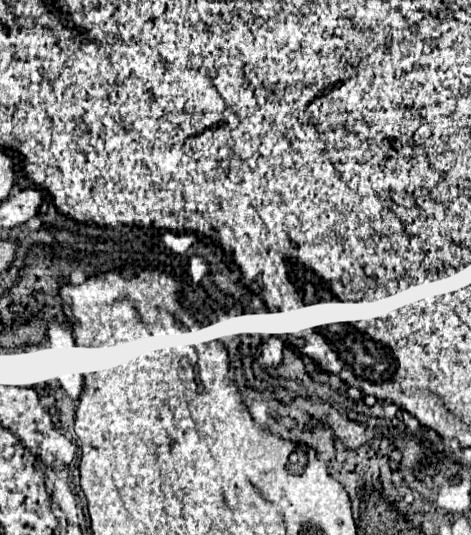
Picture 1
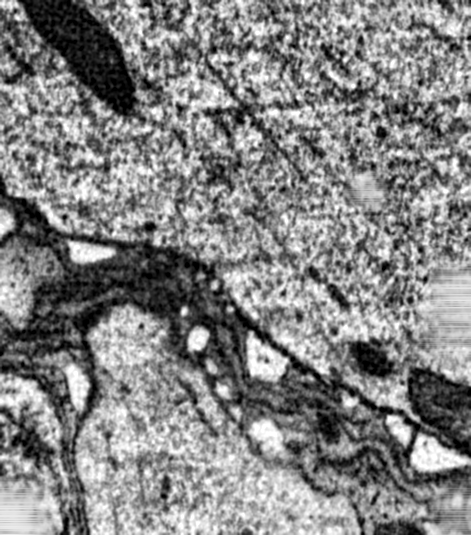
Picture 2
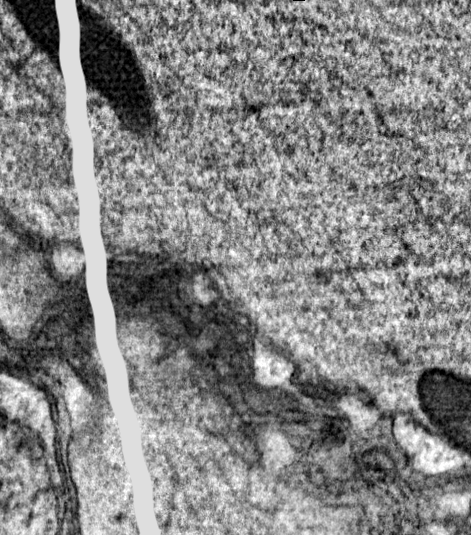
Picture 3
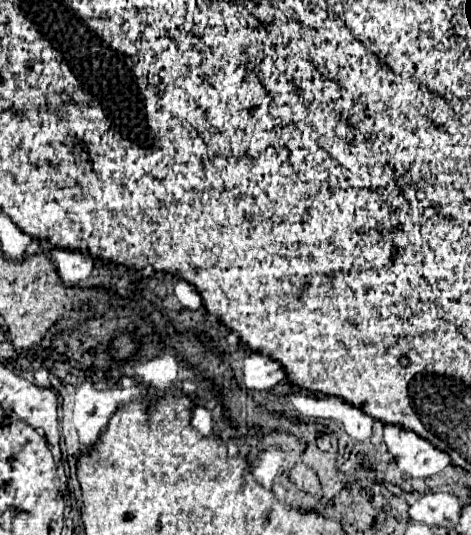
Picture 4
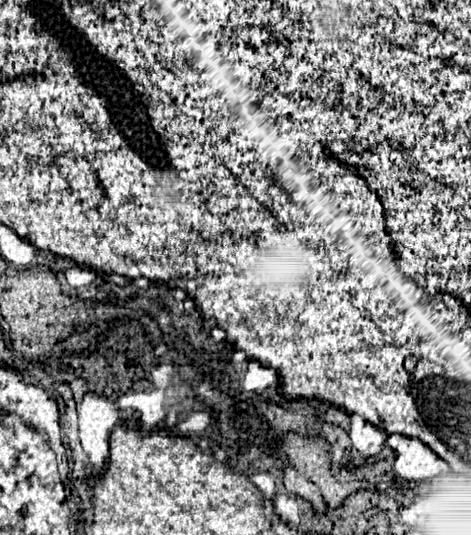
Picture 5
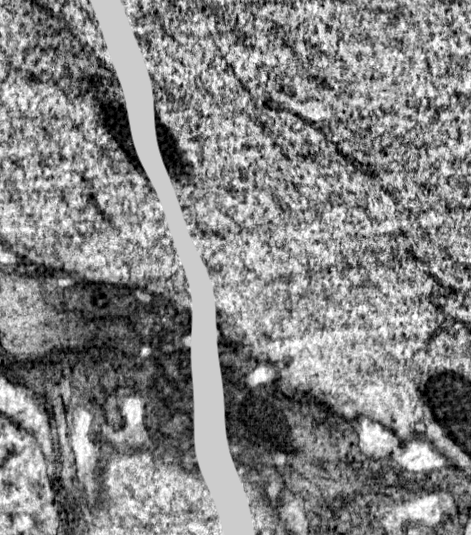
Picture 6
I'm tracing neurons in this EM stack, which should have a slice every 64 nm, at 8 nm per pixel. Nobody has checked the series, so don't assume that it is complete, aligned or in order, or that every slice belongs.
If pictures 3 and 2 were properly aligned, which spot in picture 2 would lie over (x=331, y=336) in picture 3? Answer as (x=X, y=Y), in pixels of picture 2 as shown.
(x=323, y=337)

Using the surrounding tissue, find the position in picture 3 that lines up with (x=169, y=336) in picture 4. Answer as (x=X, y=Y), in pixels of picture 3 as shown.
(x=181, y=335)

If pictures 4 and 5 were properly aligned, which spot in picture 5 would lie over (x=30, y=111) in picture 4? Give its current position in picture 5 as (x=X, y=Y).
(x=32, y=114)

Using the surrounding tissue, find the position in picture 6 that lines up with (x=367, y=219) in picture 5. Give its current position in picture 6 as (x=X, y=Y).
(x=382, y=218)

